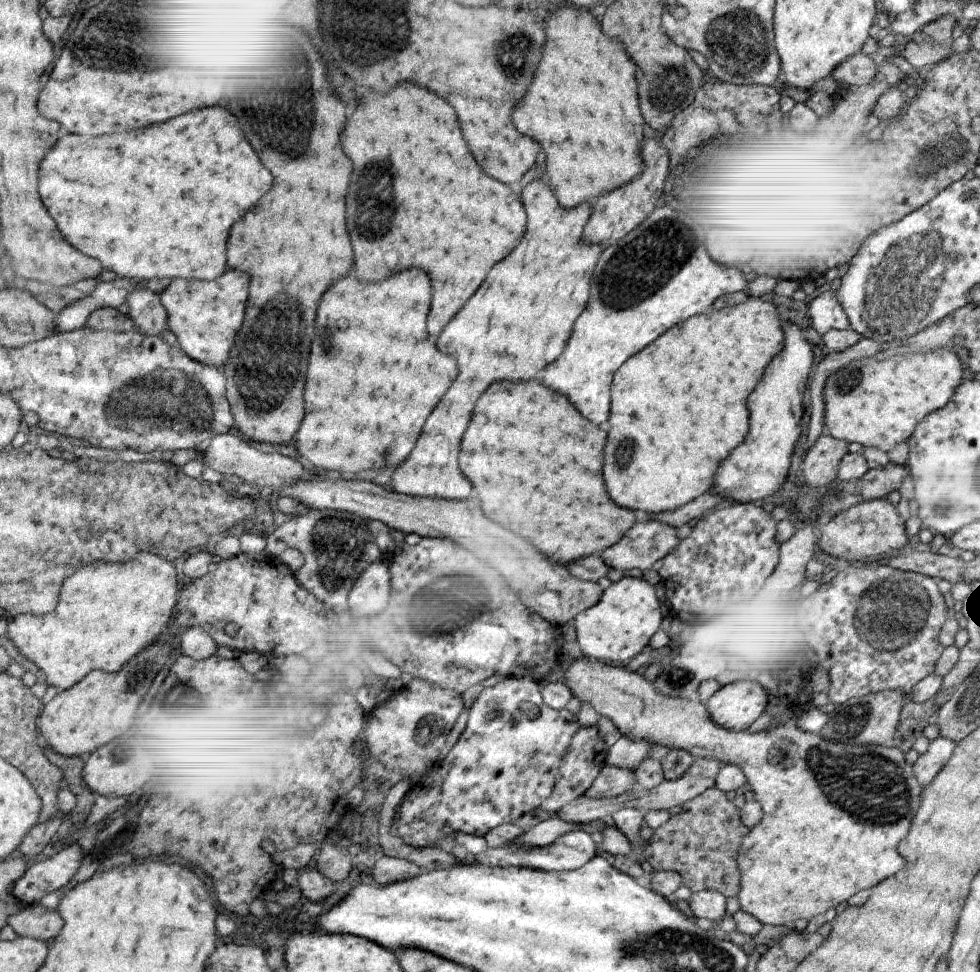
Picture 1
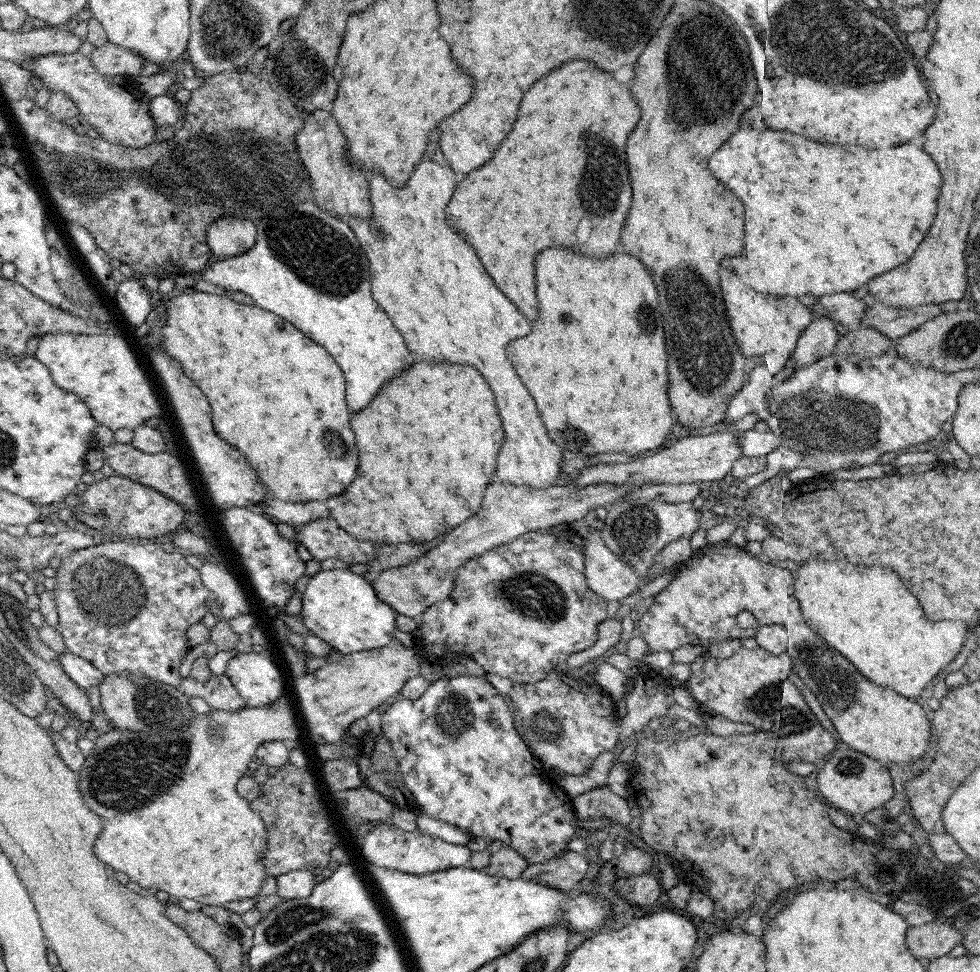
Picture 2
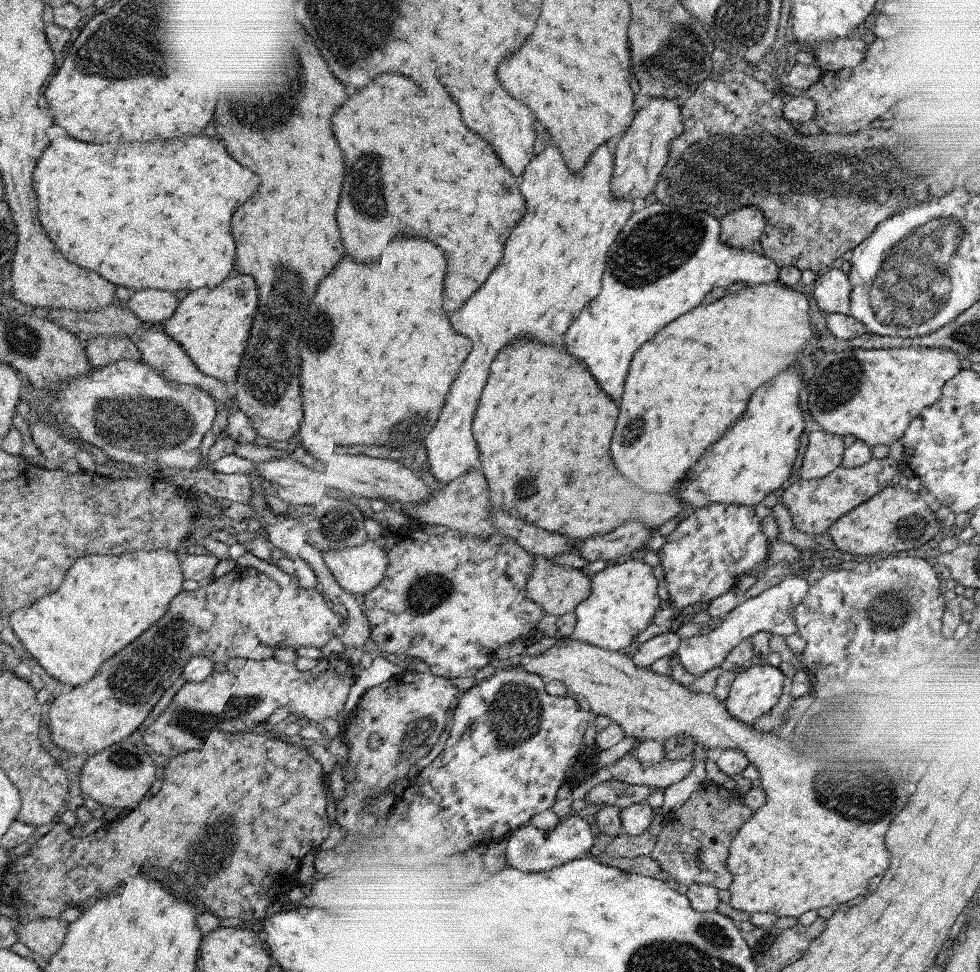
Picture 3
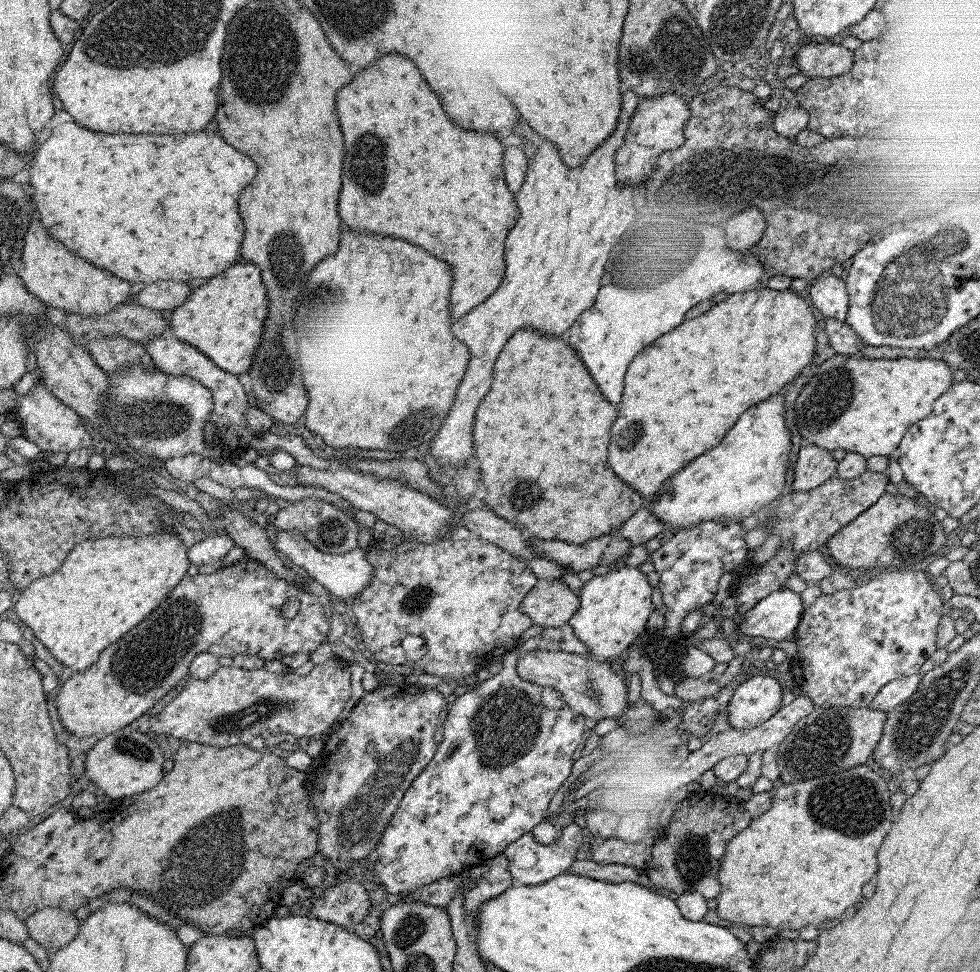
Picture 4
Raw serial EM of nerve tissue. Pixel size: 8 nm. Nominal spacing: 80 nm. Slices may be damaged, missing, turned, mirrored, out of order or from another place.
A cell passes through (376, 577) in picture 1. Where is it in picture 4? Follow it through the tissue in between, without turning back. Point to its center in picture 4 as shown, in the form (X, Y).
(346, 576)

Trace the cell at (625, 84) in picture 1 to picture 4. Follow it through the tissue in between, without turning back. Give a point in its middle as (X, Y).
(565, 80)

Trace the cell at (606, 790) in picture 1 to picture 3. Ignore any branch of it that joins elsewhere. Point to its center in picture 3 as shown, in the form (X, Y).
(627, 770)

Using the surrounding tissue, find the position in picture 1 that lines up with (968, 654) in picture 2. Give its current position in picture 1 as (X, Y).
(9, 640)

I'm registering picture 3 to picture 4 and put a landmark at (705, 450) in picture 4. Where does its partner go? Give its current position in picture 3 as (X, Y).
(709, 440)

